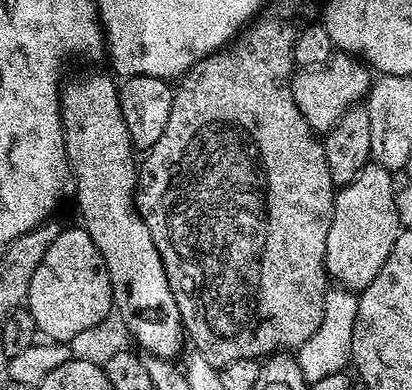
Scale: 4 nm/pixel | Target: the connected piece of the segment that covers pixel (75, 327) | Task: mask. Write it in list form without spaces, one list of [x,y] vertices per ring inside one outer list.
[[[63,229],[62,234],[48,244],[48,252],[44,252],[40,268],[32,275],[32,284],[26,293],[25,305],[32,320],[36,320],[38,334],[47,334],[45,337],[51,343],[68,344],[80,332],[109,317],[113,304],[110,277],[96,244],[92,244],[86,230]]]

